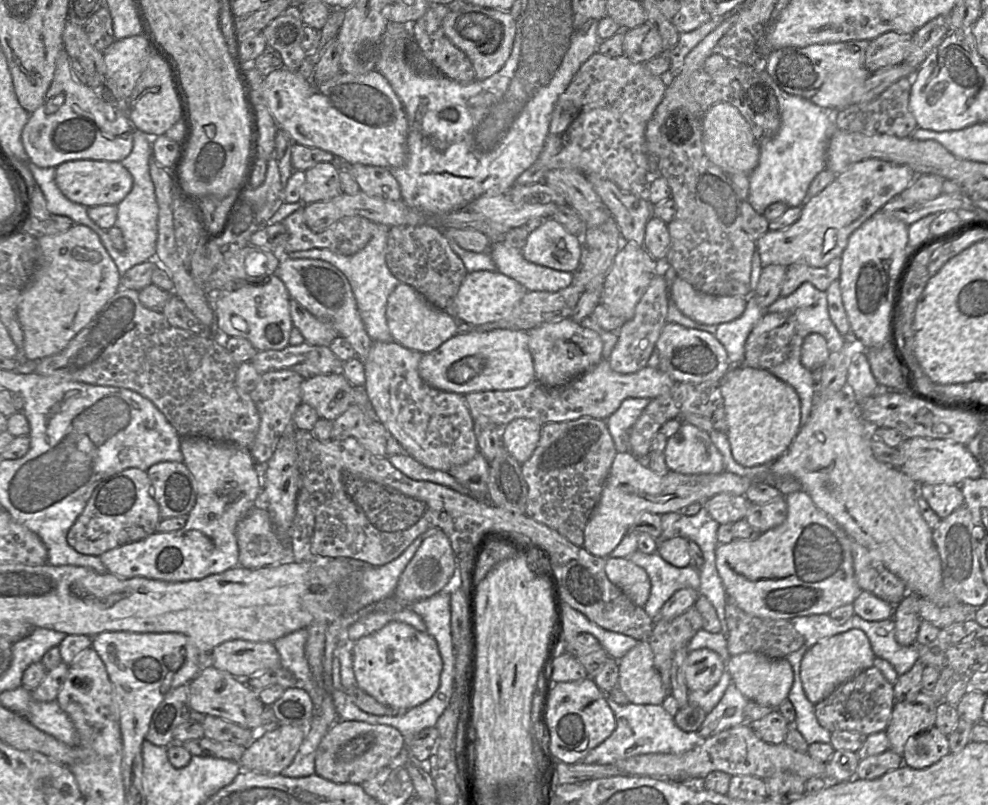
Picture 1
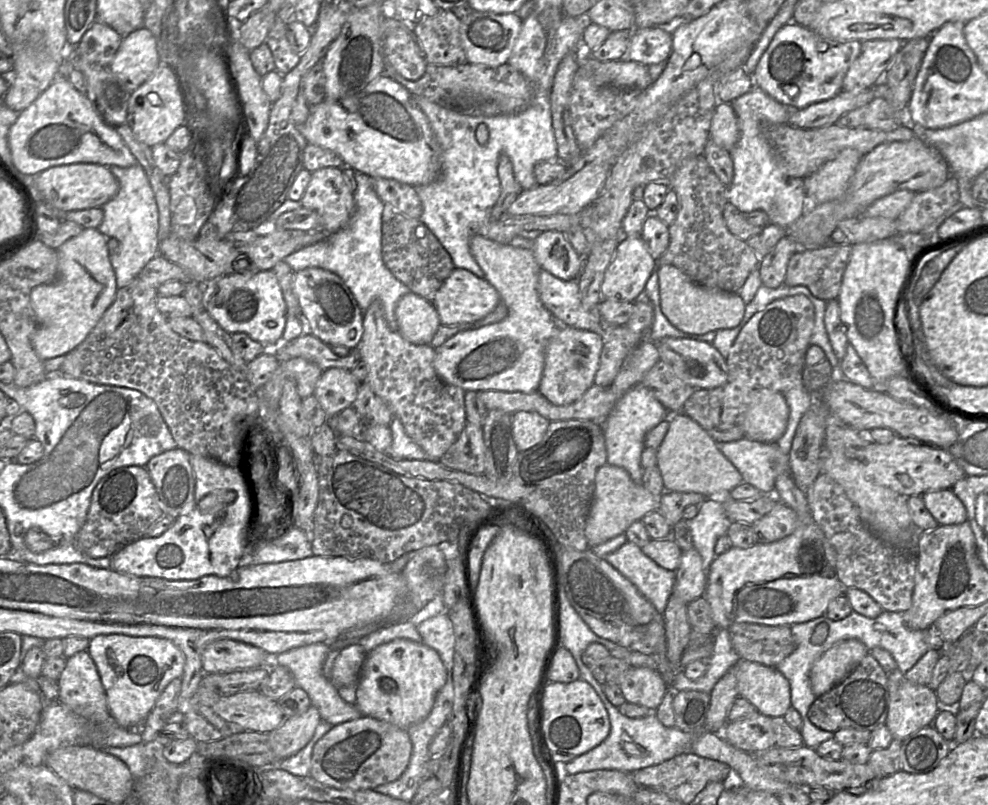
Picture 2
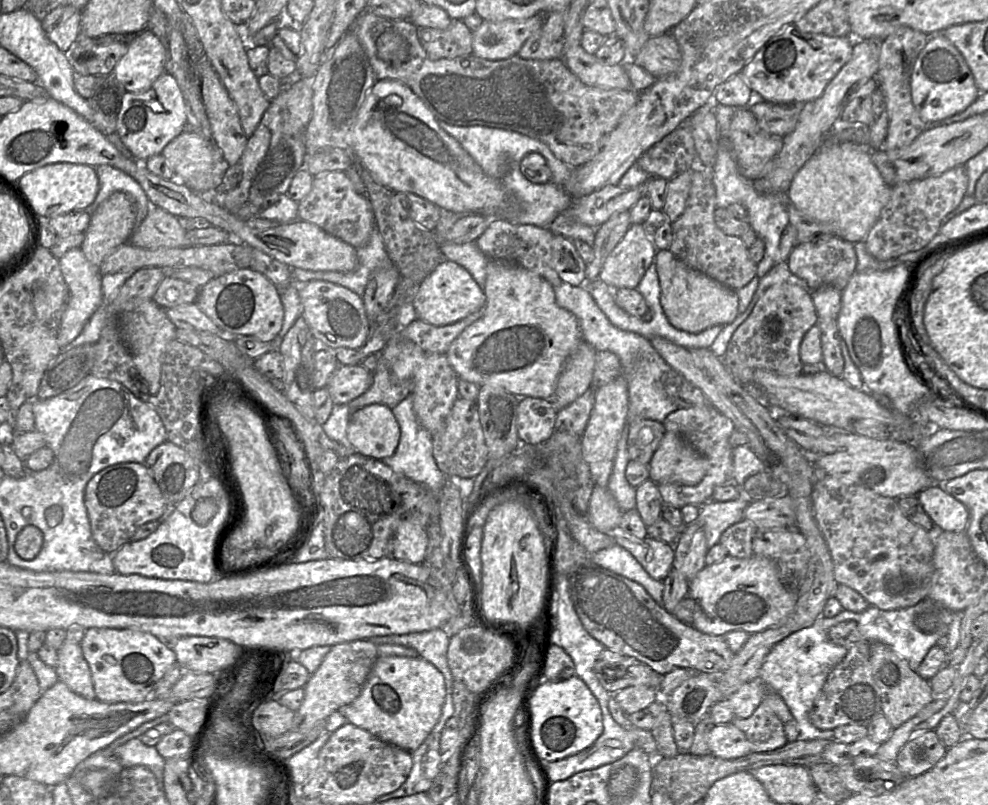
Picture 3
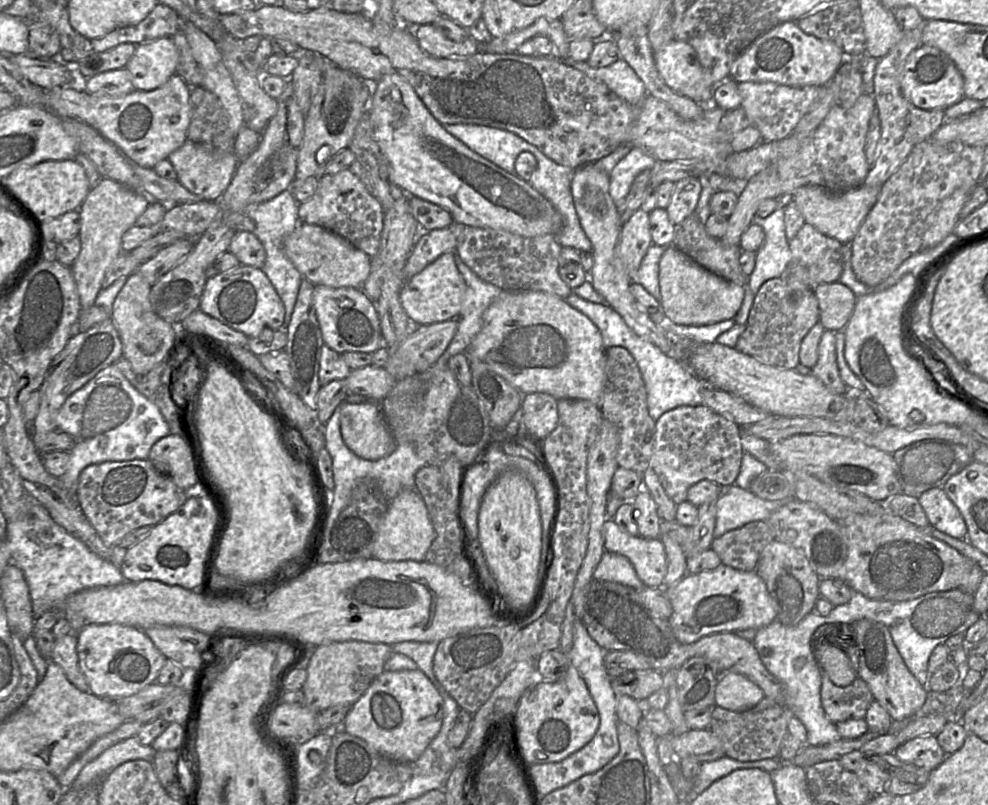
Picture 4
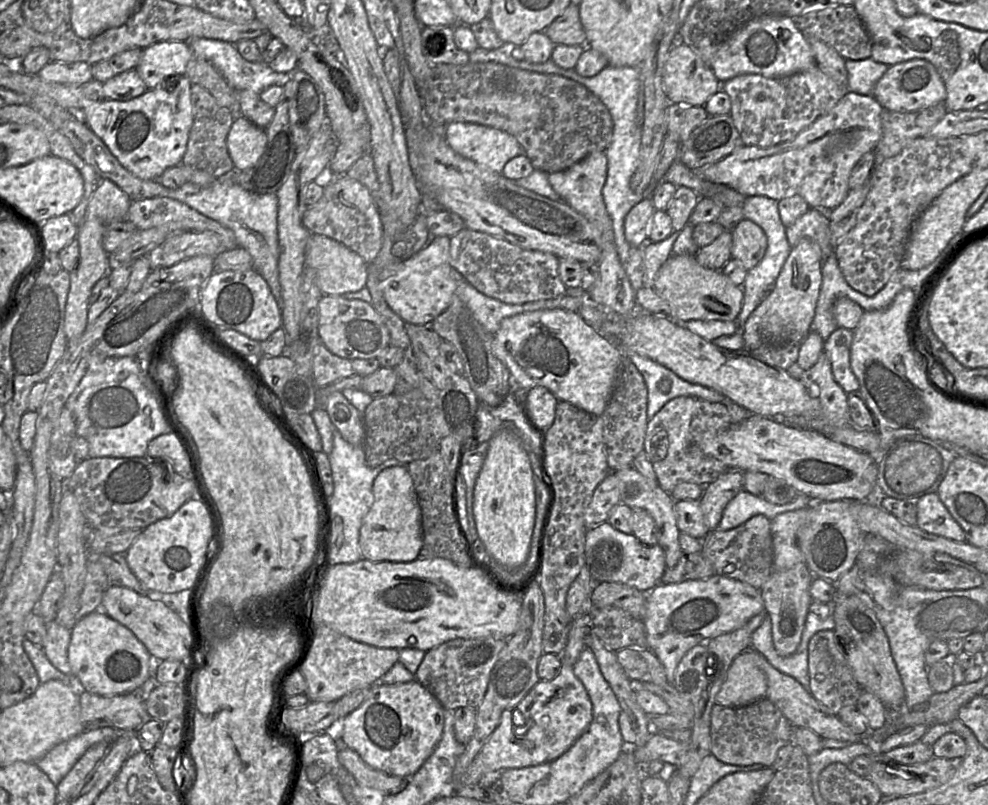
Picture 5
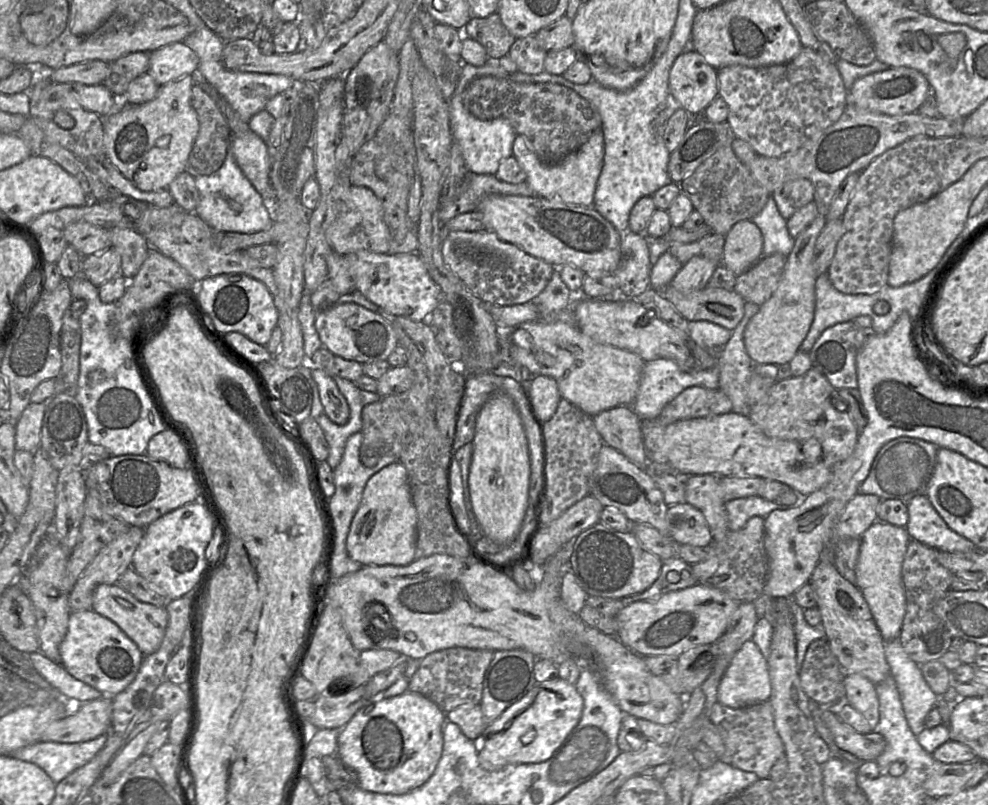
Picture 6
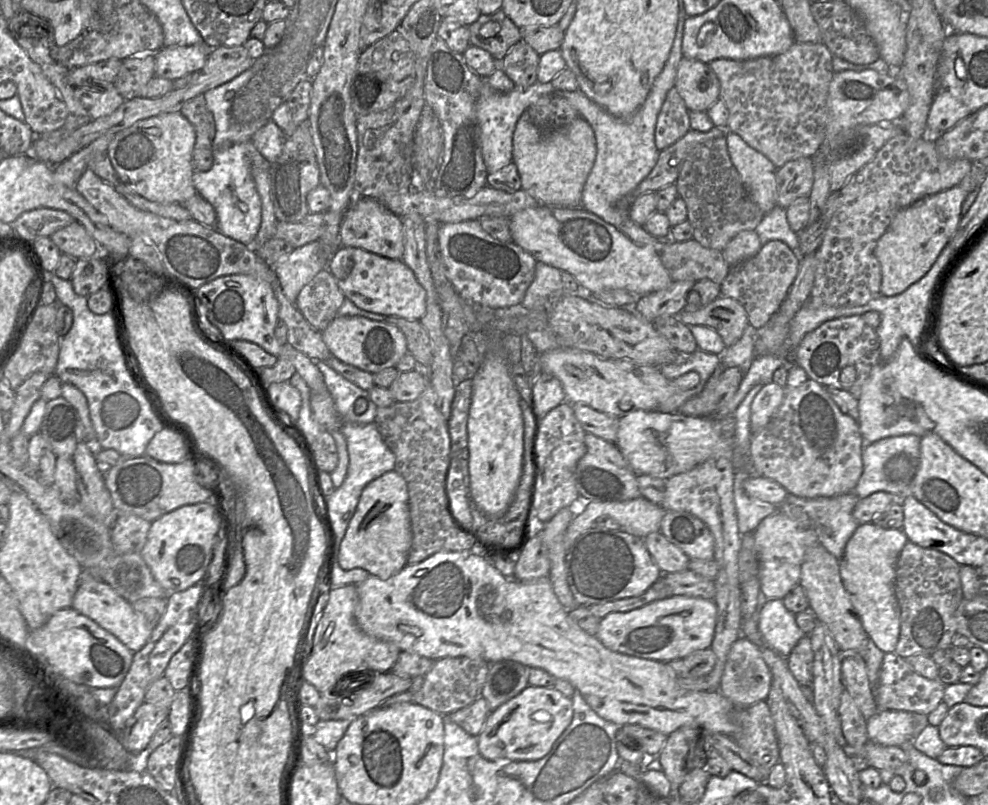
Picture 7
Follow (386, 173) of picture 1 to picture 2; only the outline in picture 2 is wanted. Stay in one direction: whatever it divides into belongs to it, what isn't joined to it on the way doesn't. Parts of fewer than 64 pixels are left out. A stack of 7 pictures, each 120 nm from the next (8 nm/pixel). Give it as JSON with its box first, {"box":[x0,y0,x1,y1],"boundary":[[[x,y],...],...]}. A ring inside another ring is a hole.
{"box":[372,178,423,219],"boundary":[[[372,178],[372,182],[383,203],[390,204],[409,218],[420,219],[423,208],[415,187],[385,178]]]}

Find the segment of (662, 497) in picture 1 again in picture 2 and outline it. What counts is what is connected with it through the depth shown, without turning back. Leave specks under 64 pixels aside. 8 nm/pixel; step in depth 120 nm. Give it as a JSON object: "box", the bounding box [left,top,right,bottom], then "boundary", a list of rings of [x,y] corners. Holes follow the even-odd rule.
{"box":[585,464,661,548],"boundary":[[[604,464],[596,473],[594,497],[586,520],[585,536],[589,548],[623,534],[633,522],[658,510],[661,496],[635,483],[624,468]]]}

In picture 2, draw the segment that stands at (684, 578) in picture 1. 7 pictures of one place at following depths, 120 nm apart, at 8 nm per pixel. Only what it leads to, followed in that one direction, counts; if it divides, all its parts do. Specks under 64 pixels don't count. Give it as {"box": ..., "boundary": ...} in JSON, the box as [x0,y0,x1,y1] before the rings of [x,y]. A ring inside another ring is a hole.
{"box":[604,542,676,614],"boundary":[[[632,542],[624,543],[604,559],[632,582],[659,613],[664,614],[676,571],[660,567]]]}

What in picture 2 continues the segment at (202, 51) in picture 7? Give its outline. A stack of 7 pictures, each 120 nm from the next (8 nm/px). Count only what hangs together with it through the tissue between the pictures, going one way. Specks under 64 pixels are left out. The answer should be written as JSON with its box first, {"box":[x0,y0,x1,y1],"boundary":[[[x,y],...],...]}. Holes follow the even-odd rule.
{"box":[109,27,161,93],"boundary":[[[145,27],[122,36],[121,45],[109,65],[129,93],[145,83],[161,63],[161,49],[154,35]]]}

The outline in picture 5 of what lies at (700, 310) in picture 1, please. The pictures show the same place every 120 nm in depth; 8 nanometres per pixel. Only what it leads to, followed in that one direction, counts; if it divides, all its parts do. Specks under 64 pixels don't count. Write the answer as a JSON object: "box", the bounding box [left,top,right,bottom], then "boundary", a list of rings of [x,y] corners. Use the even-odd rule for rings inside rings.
{"box":[654,255,743,322],"boundary":[[[671,255],[660,267],[654,281],[655,292],[671,307],[678,322],[689,320],[735,321],[743,303],[743,288],[735,285],[721,271],[698,264],[694,256]]]}

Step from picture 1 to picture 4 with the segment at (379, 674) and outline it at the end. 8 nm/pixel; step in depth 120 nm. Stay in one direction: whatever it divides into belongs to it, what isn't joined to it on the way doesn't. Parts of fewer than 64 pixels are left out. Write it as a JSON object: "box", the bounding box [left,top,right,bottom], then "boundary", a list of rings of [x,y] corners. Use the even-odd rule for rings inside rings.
{"box":[342,669,444,763],"boundary":[[[420,669],[384,670],[352,705],[342,727],[384,756],[414,763],[439,733],[443,718],[444,699]]]}

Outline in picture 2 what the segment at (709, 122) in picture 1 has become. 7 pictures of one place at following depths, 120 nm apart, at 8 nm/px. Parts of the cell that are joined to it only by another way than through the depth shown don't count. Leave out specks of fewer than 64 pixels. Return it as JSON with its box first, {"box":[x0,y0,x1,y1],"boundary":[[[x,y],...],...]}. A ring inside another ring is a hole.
{"box":[710,102,739,151],"boundary":[[[719,102],[711,121],[710,140],[730,151],[739,139],[738,120],[731,103]]]}

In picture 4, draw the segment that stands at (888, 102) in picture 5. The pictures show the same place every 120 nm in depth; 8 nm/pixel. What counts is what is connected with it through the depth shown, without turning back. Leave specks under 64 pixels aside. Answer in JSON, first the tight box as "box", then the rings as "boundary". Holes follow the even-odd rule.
{"box":[901,45,964,110],"boundary":[[[922,45],[909,54],[901,76],[903,96],[923,110],[946,109],[964,98],[964,81],[955,63],[941,50]]]}

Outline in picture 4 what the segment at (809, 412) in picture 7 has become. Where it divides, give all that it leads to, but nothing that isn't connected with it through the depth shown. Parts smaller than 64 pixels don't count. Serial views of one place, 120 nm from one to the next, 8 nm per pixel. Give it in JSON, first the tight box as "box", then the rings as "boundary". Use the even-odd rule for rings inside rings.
{"box":[812,329,847,394],"boundary":[[[826,329],[820,339],[819,357],[812,368],[812,374],[818,377],[827,388],[836,394],[845,394],[847,385],[843,382],[837,363],[836,332]]]}

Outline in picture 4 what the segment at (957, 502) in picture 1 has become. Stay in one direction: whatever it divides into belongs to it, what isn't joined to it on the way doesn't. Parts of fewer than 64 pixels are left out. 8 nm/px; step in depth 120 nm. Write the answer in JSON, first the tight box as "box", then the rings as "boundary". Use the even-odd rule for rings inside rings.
{"box":[919,488,967,539],"boundary":[[[942,488],[925,491],[919,497],[930,526],[957,539],[967,539],[967,525],[957,508]]]}

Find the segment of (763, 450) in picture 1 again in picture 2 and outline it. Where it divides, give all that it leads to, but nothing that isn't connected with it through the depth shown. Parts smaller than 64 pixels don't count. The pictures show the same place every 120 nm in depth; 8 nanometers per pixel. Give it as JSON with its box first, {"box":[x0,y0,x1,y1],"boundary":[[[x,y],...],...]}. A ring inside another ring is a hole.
{"box":[743,390,790,443],"boundary":[[[759,390],[758,402],[743,419],[745,438],[761,443],[776,443],[785,433],[790,410],[784,395],[771,390]]]}

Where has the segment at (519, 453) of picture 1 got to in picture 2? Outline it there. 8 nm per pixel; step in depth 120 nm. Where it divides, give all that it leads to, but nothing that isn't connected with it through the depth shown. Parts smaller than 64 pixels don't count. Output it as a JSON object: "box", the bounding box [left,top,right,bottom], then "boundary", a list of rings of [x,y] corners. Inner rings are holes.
{"box":[512,411,551,452],"boundary":[[[518,411],[512,417],[512,435],[518,452],[528,450],[543,439],[551,422],[536,412]]]}

